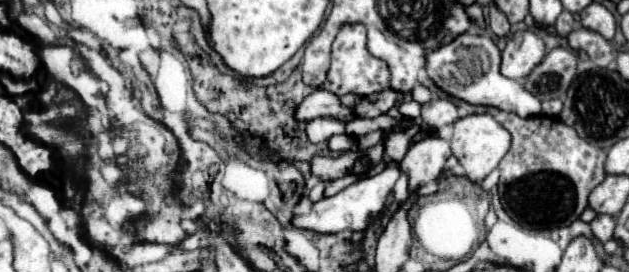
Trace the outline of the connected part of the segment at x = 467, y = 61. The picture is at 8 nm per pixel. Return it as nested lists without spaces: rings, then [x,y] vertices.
[[[463,33],[449,45],[443,45],[427,55],[427,73],[445,93],[459,97],[473,105],[497,107],[501,111],[517,113],[519,117],[533,117],[541,113],[541,101],[523,87],[521,81],[507,79],[499,71],[501,51],[489,35]]]

